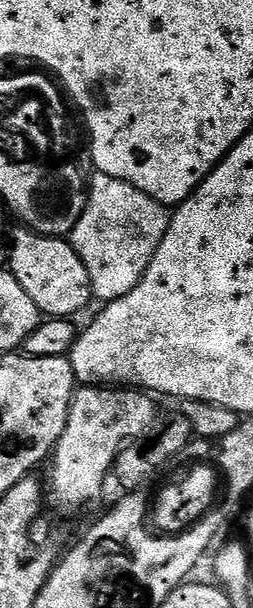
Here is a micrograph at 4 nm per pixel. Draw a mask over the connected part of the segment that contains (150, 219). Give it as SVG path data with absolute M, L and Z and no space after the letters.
M95 172L92 177L87 190L87 205L77 226L71 231L69 242L75 247L81 262L85 262L85 270L89 270L92 297L96 301L110 302L125 298L125 294L129 294L129 290L145 278L145 270L149 270L149 262L153 262L153 254L157 254L157 246L161 246L165 238L171 212L161 202L149 198L149 194L137 190L137 186L121 182L121 178L109 178L104 172Z

